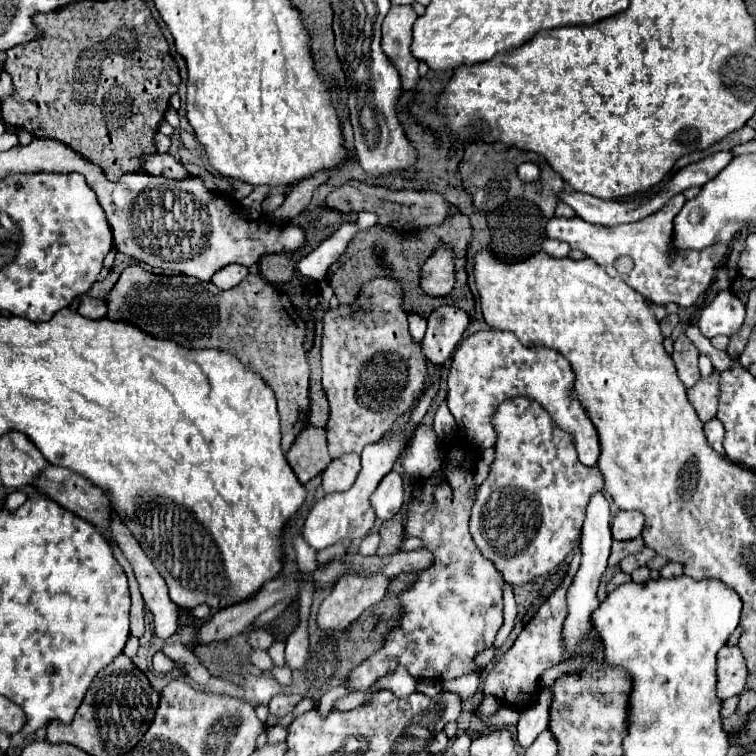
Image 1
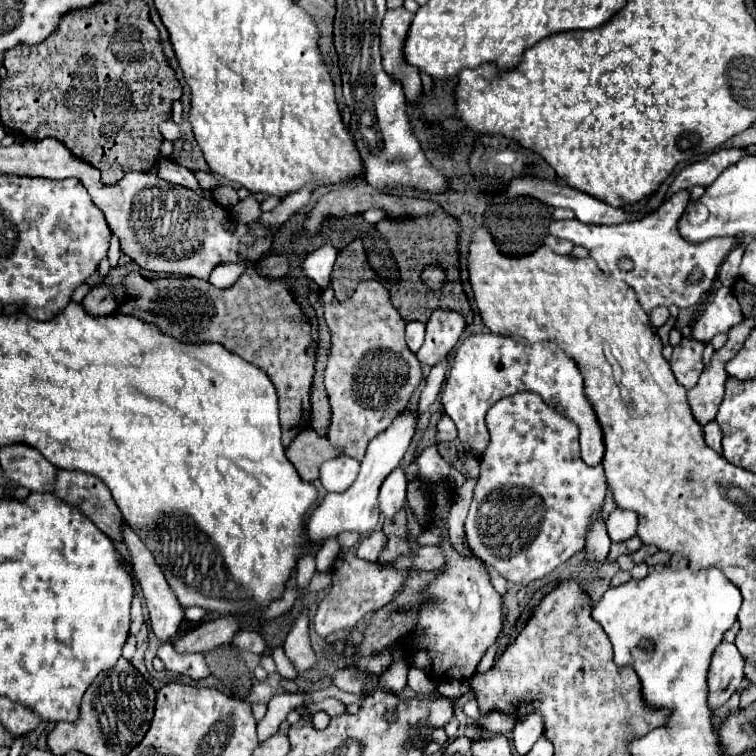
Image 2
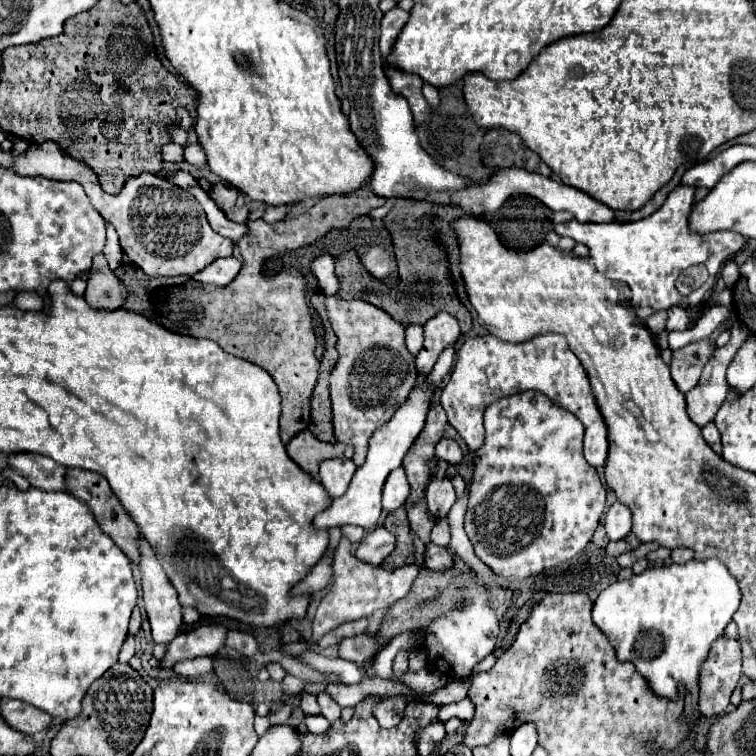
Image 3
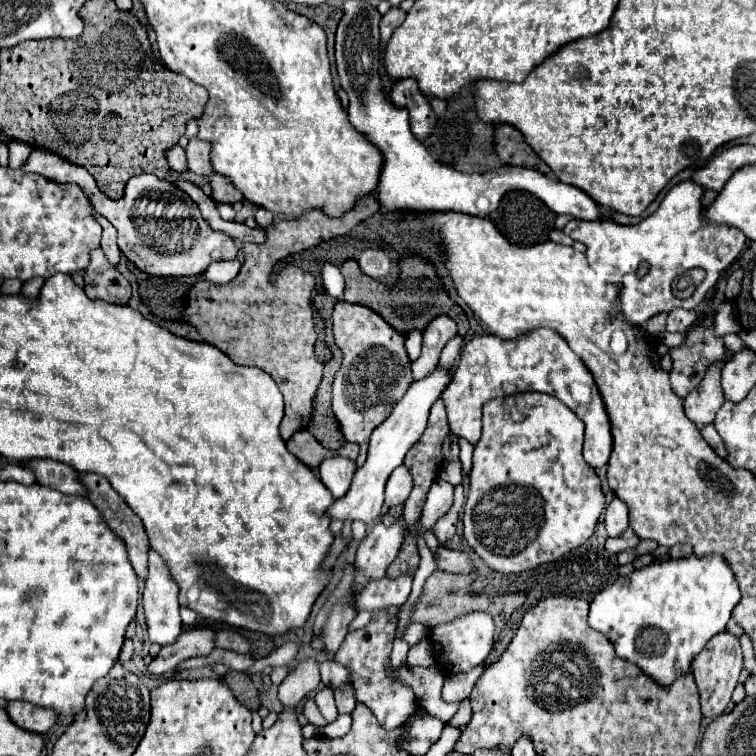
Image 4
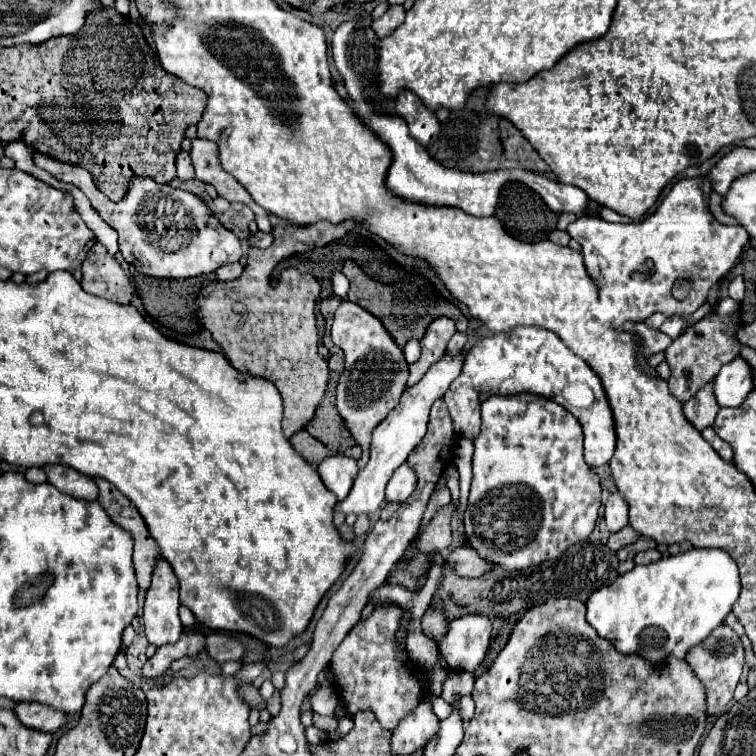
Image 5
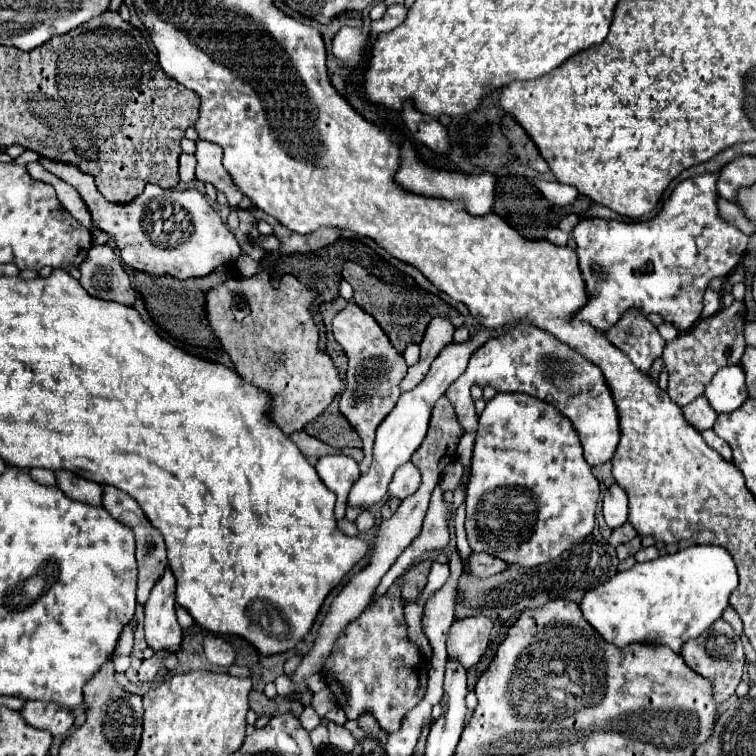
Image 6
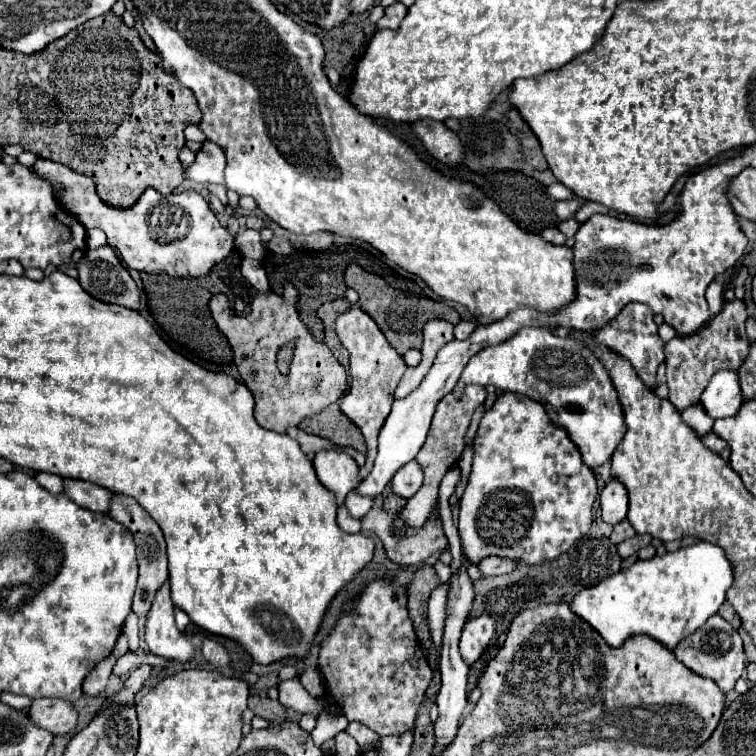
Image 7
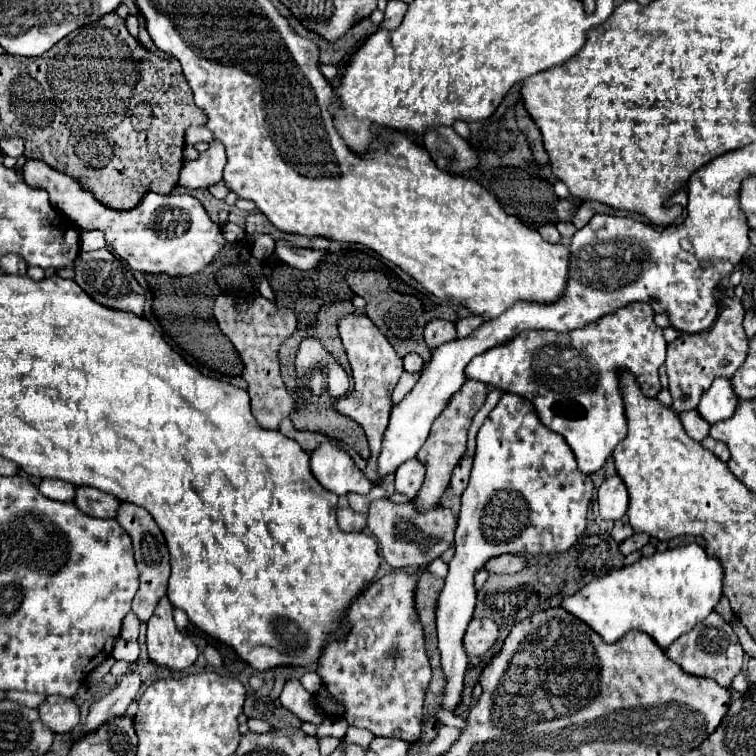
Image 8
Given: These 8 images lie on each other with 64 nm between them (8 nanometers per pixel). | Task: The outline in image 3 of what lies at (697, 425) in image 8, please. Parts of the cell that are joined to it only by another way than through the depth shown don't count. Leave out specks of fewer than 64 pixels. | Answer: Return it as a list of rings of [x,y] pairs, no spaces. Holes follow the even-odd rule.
[[[734,324],[730,328],[730,342],[722,348],[716,348],[712,360],[704,366],[698,386],[686,394],[688,416],[700,428],[712,422],[718,408],[722,406],[728,394],[728,382],[724,380],[724,372],[748,336],[750,336],[750,330],[746,324]]]

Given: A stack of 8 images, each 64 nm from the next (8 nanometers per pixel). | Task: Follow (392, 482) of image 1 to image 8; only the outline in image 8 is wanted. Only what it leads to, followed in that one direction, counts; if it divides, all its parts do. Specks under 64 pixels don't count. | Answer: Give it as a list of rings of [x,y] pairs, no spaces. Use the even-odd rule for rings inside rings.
[[[412,458],[408,462],[404,462],[398,470],[396,470],[396,492],[408,496],[410,500],[418,494],[420,486],[424,482],[424,466]]]

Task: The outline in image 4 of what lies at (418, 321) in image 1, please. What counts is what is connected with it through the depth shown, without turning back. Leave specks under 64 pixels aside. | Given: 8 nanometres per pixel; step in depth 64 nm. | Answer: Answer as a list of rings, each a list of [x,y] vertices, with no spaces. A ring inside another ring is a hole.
[[[410,330],[406,336],[406,350],[408,350],[410,360],[416,360],[420,356],[420,346],[422,346],[422,332]]]

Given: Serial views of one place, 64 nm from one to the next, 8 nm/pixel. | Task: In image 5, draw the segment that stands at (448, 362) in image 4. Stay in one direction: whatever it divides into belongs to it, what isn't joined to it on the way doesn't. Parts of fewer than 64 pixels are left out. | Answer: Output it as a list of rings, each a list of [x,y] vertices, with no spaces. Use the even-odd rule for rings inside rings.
[[[456,332],[456,334],[450,338],[446,352],[448,352],[450,356],[456,356],[456,354],[460,354],[460,352],[464,350],[464,344],[466,344],[466,334],[462,334],[462,332]]]

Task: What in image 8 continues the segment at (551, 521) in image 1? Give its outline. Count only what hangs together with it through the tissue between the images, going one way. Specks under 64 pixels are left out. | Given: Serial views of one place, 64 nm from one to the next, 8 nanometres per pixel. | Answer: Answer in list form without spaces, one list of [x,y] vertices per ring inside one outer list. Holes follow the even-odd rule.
[[[502,394],[496,408],[488,414],[482,428],[478,430],[476,438],[476,454],[470,474],[470,484],[462,494],[462,508],[456,526],[456,554],[448,564],[446,584],[440,592],[438,602],[438,648],[442,654],[442,670],[446,676],[446,686],[442,692],[442,708],[456,712],[462,702],[464,690],[464,674],[468,668],[468,656],[462,650],[462,636],[466,632],[468,622],[472,620],[472,610],[476,604],[476,588],[468,584],[474,578],[476,570],[484,566],[486,560],[502,554],[516,554],[516,556],[538,556],[538,554],[558,554],[566,552],[578,536],[584,534],[588,526],[588,508],[594,494],[594,482],[588,474],[580,472],[576,466],[576,458],[568,448],[568,442],[544,428],[540,416],[536,416],[536,408],[530,400],[516,396],[516,394]]]

